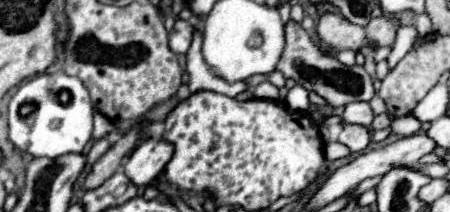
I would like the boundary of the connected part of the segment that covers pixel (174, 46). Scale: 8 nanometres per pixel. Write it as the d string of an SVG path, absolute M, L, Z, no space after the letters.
M176 20L174 30L170 32L170 50L176 54L186 54L192 42L192 24L184 20Z

